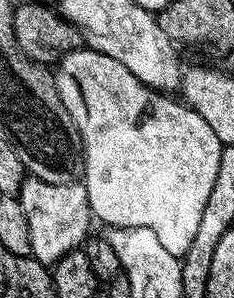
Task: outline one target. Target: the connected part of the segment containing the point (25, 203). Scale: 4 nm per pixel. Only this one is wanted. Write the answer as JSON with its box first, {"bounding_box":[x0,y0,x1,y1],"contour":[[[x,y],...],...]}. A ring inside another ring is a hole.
{"bounding_box":[17,177,93,265],"contour":[[[34,177],[24,178],[23,187],[17,196],[21,209],[25,209],[25,221],[29,221],[29,241],[32,259],[44,265],[54,265],[65,253],[78,251],[89,238],[93,216],[89,205],[86,183],[57,185]]]}

